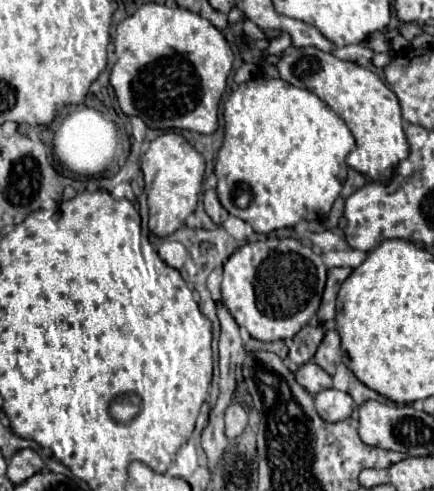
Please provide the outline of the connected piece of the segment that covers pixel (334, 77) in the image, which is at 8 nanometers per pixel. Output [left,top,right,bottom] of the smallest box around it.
[276,47,410,185]

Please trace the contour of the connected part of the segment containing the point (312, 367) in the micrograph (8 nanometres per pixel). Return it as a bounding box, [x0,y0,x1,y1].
[296,361,332,395]

